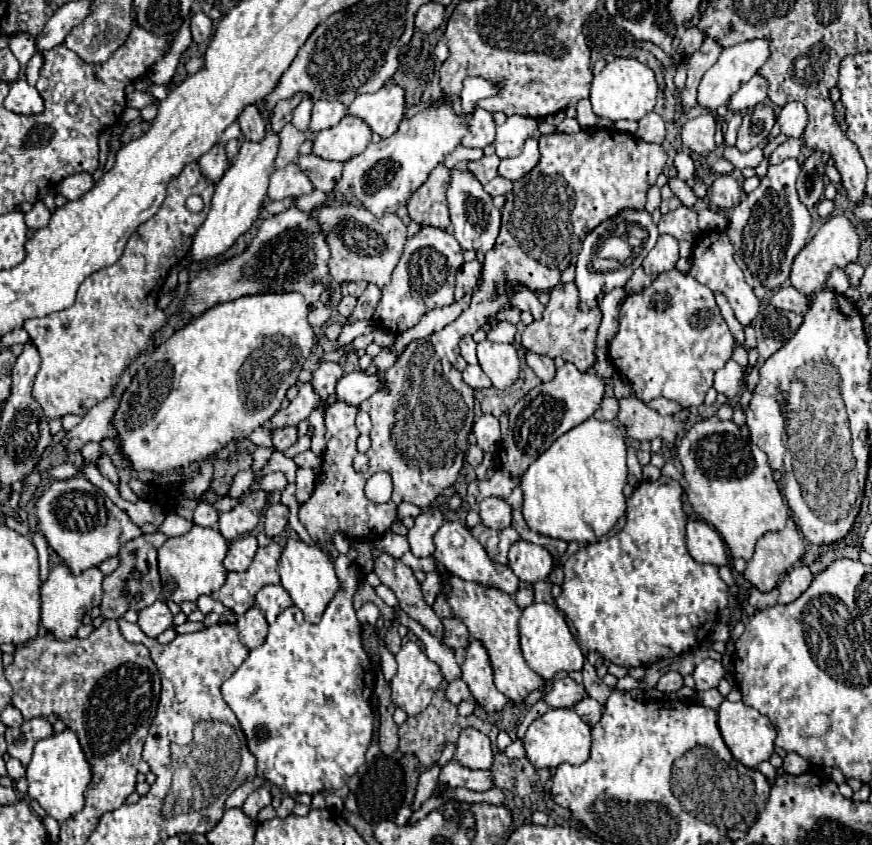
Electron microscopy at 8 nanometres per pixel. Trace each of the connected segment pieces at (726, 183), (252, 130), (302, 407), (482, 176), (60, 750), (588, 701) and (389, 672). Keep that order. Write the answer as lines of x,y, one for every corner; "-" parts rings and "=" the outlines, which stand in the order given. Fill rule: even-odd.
729,174
717,176
711,184
711,202
721,208
721,210
731,210
739,204
739,196
741,196
741,188
737,184
737,180
=
247,104
243,108
243,112
239,114
237,122
239,122
241,132
243,132
245,138
251,138
255,142
259,142
259,138
263,138
263,134
265,134
265,122
263,122
263,118
259,114
257,104
=
311,382
303,384
301,390
299,390
299,396
283,410
279,410
271,420
269,420
269,426
267,430
273,432
273,430
279,430
279,428
287,428
287,426
297,426
301,420
309,418
311,410
315,406
323,404
323,400
315,394
=
493,154
493,156
483,156
481,160
469,162
469,164
467,164
467,170
469,170
481,184
487,184
489,180
493,180
493,178
497,176
497,166
499,166
499,156
=
63,730
61,734
43,738
35,744
33,758
27,766
27,782
29,782
29,798
37,800
41,808
53,816
57,822
65,822
71,814
83,808
83,792
91,780
91,766
87,766
85,754
75,738
73,730
=
583,698
581,702
577,702
575,706
573,706
573,710
579,714
579,718
583,720
583,722
587,722
589,726
595,726
597,722
599,722
599,718
601,718
601,714
603,714
603,706
597,702
597,700
593,700
593,698
=
379,640
379,650
381,650
381,670
383,670
385,678
391,680
395,676
395,670
397,670
395,656
385,648
385,642
383,640

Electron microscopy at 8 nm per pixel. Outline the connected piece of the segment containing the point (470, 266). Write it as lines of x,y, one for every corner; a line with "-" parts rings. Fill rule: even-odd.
477,260
473,262
465,262
457,274
457,282
455,282
455,300
461,300
475,284
477,278
481,274
481,264

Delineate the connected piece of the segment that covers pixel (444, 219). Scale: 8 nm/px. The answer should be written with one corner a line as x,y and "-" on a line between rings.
439,164
437,168
433,168
433,172
429,174
427,182
411,196
407,208
409,208
409,216
413,222
421,224
421,226
435,226
441,230
449,230
451,232
451,220
449,220
449,208
447,208
447,190
445,186
449,186
449,178
451,178
451,170
443,164

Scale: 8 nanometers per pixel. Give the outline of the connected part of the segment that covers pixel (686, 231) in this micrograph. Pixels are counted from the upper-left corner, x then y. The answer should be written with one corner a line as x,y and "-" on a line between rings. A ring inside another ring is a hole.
681,206
681,208
661,216
659,232
661,234
671,234
677,240
689,240
689,242
693,242
699,236
697,212
693,208

